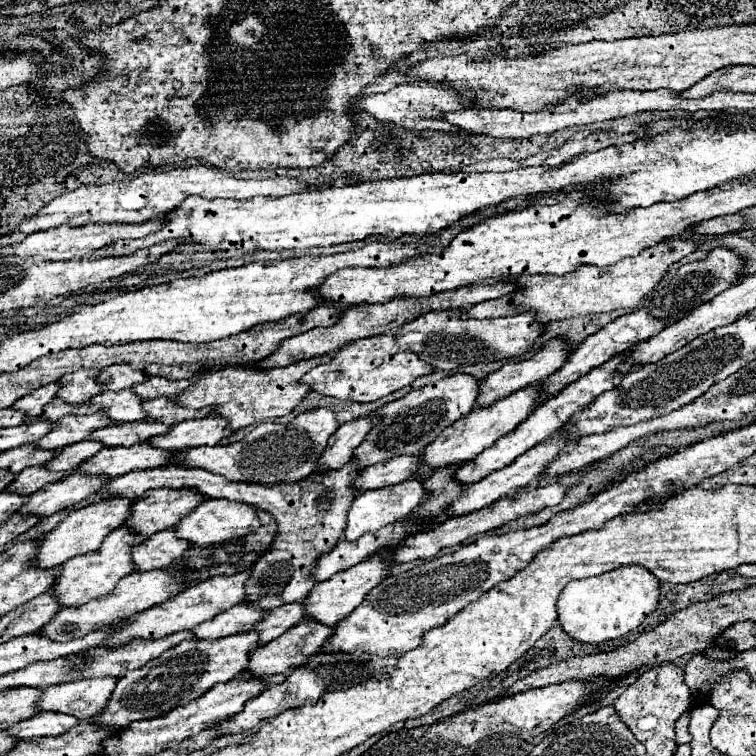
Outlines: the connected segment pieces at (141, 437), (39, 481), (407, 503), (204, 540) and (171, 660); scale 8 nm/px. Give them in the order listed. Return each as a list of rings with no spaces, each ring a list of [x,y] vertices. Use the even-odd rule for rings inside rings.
[[[137,420],[137,422],[127,422],[127,424],[111,424],[105,428],[93,430],[87,440],[101,442],[107,448],[113,446],[133,446],[137,442],[145,442],[157,434],[165,434],[169,430],[167,426],[159,422],[149,422],[149,420]]]
[[[33,466],[33,468],[25,468],[21,474],[17,474],[15,480],[5,488],[5,492],[29,496],[29,494],[41,490],[43,486],[59,482],[59,480],[61,480],[61,474],[49,474],[49,470],[45,470],[43,466]]]
[[[409,478],[405,482],[399,482],[399,484],[361,492],[349,510],[345,540],[357,540],[359,536],[363,536],[367,532],[379,532],[383,526],[387,526],[399,518],[405,518],[407,514],[411,514],[419,506],[421,498],[423,498],[423,486],[417,478]]]
[[[209,498],[205,504],[197,506],[197,510],[193,510],[193,514],[185,516],[181,520],[181,524],[177,524],[177,536],[185,538],[197,546],[215,546],[215,544],[227,544],[227,542],[235,542],[251,532],[255,532],[257,528],[261,528],[261,520],[257,516],[257,508],[243,504],[243,502],[231,502],[231,500],[223,500],[223,498]]]
[[[255,630],[217,638],[217,640],[195,638],[189,642],[181,642],[181,646],[175,646],[173,650],[165,650],[165,654],[149,662],[149,666],[143,666],[141,670],[133,670],[133,674],[125,674],[123,678],[119,678],[117,690],[113,692],[109,706],[93,720],[101,726],[125,728],[135,720],[147,720],[165,714],[175,706],[189,702],[191,698],[199,698],[217,682],[227,682],[237,672],[245,670],[251,652],[257,650],[259,646],[261,646],[259,634]]]

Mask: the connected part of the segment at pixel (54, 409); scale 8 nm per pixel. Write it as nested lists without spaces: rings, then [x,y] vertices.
[[[51,400],[43,414],[41,414],[41,420],[49,420],[49,422],[55,422],[57,418],[63,418],[67,414],[82,414],[87,415],[99,411],[100,408],[97,404],[89,406],[88,404],[82,404],[80,406],[73,406],[73,404],[67,404],[67,402],[61,402],[61,400]]]

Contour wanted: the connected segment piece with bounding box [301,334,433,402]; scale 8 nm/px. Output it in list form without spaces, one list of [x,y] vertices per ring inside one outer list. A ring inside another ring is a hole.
[[[381,334],[363,338],[361,342],[347,342],[345,346],[333,352],[329,362],[319,364],[311,372],[307,372],[301,382],[309,384],[313,392],[325,396],[337,396],[341,400],[355,402],[373,402],[429,372],[433,372],[433,366],[419,360],[413,352],[395,352],[393,334]]]

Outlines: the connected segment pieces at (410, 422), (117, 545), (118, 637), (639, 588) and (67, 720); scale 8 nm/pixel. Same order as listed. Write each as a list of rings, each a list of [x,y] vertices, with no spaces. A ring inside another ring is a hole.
[[[451,374],[443,380],[431,382],[423,388],[411,390],[407,396],[393,400],[379,408],[375,414],[381,414],[383,422],[377,424],[367,438],[361,442],[361,446],[355,450],[355,458],[363,464],[377,464],[385,462],[397,454],[409,454],[409,452],[421,452],[425,446],[429,446],[449,424],[457,422],[459,418],[467,416],[479,396],[481,380],[477,380],[471,374]]]
[[[125,524],[119,526],[117,530],[113,530],[113,534],[109,534],[109,538],[105,538],[105,542],[101,544],[101,550],[81,554],[77,558],[71,558],[69,562],[65,562],[51,592],[57,594],[57,600],[63,606],[83,606],[85,602],[89,602],[93,598],[111,594],[115,590],[115,586],[119,584],[119,580],[135,570],[131,550],[139,542],[141,542],[141,536],[133,528],[129,528]]]
[[[241,570],[231,576],[215,576],[203,582],[197,582],[189,588],[185,588],[177,598],[171,598],[169,602],[163,602],[161,606],[155,606],[153,610],[145,610],[145,614],[135,614],[129,618],[133,626],[125,626],[121,634],[113,634],[109,642],[103,642],[103,646],[123,646],[127,640],[133,638],[163,638],[165,634],[173,634],[177,630],[193,630],[201,622],[213,620],[217,614],[225,612],[227,608],[233,608],[245,600],[245,582],[251,578],[251,570]]]
[[[623,566],[587,580],[573,580],[557,600],[559,622],[565,632],[581,642],[599,644],[637,630],[645,616],[659,604],[659,582],[643,566]]]
[[[41,712],[37,718],[31,718],[29,722],[19,722],[17,726],[7,728],[9,734],[13,732],[15,738],[37,738],[37,736],[59,736],[69,732],[77,726],[77,718],[63,714],[63,712]]]

